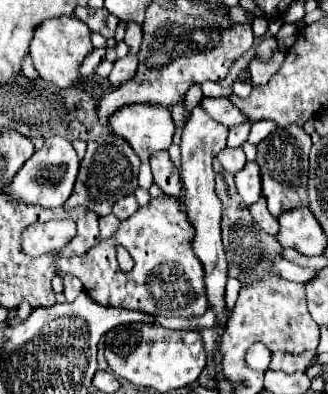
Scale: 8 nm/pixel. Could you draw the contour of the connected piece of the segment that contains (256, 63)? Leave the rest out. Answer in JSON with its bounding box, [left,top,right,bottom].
[248,51,284,85]

